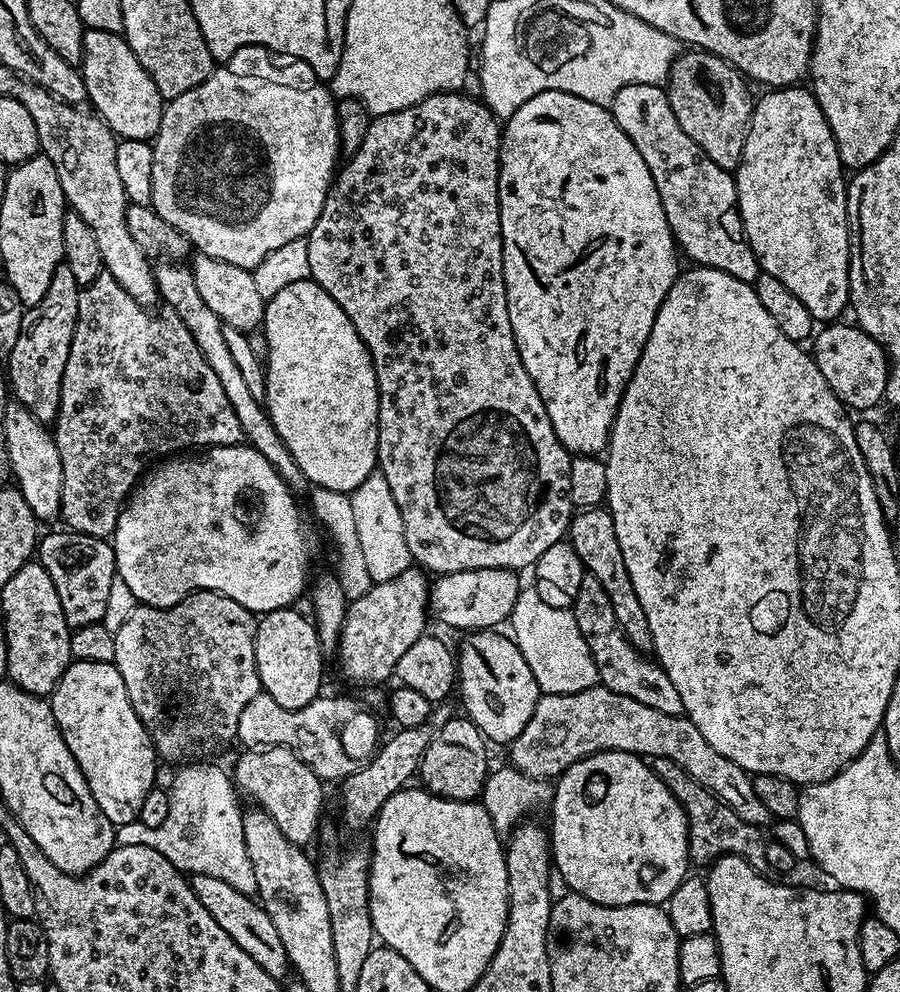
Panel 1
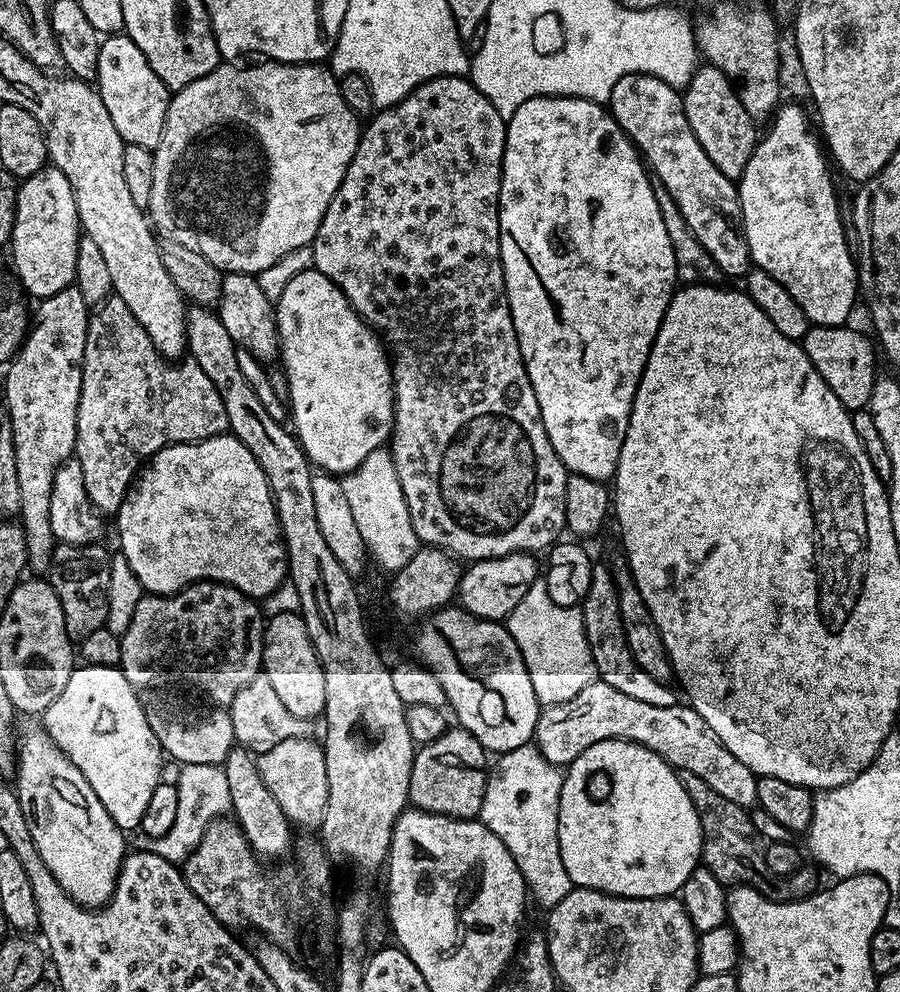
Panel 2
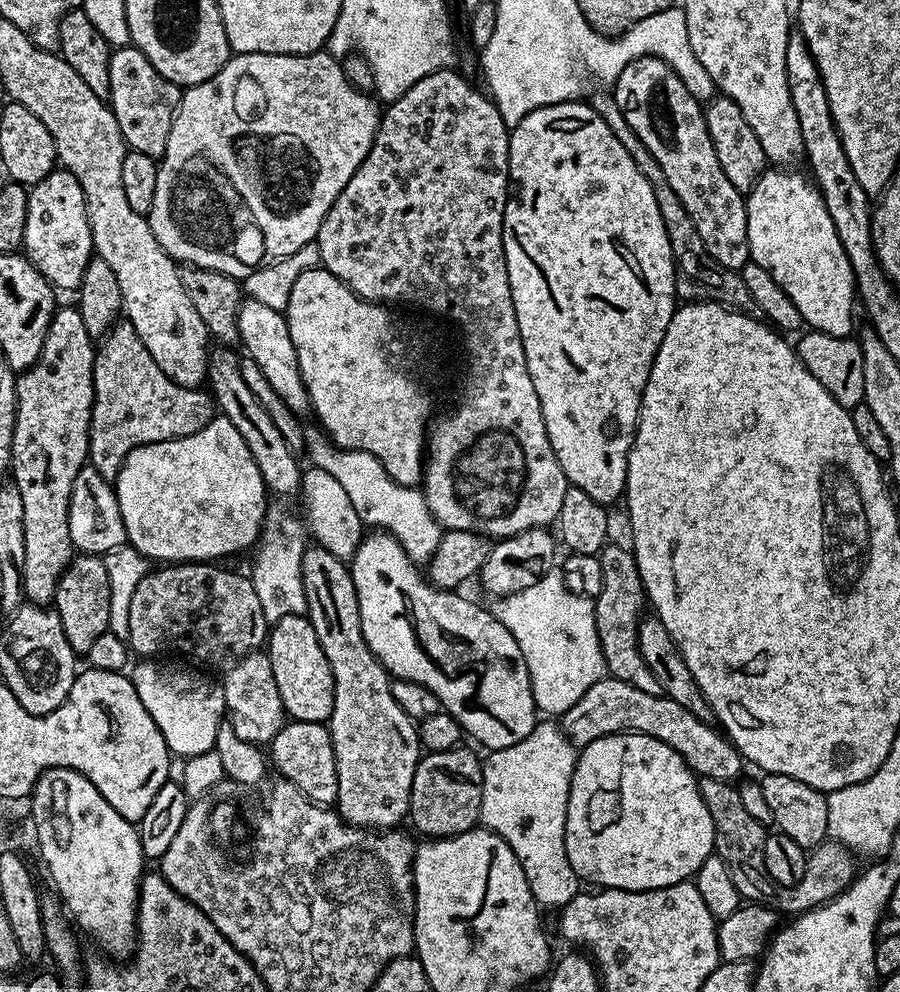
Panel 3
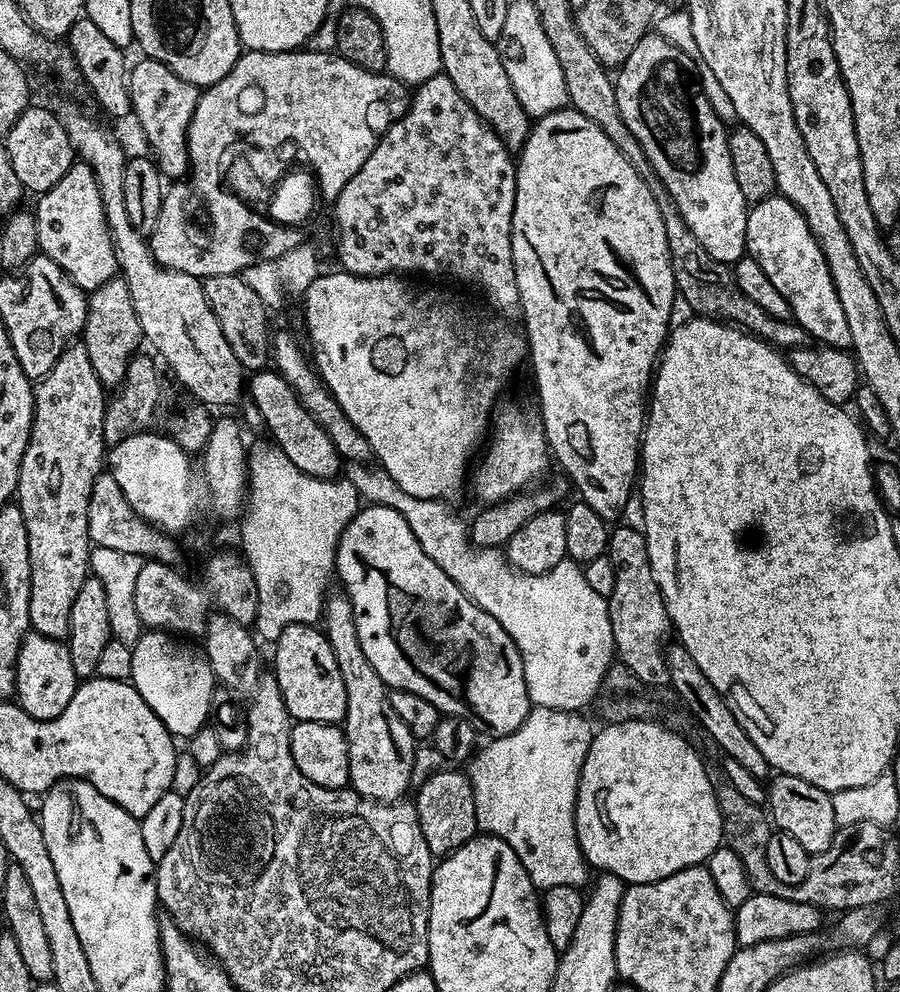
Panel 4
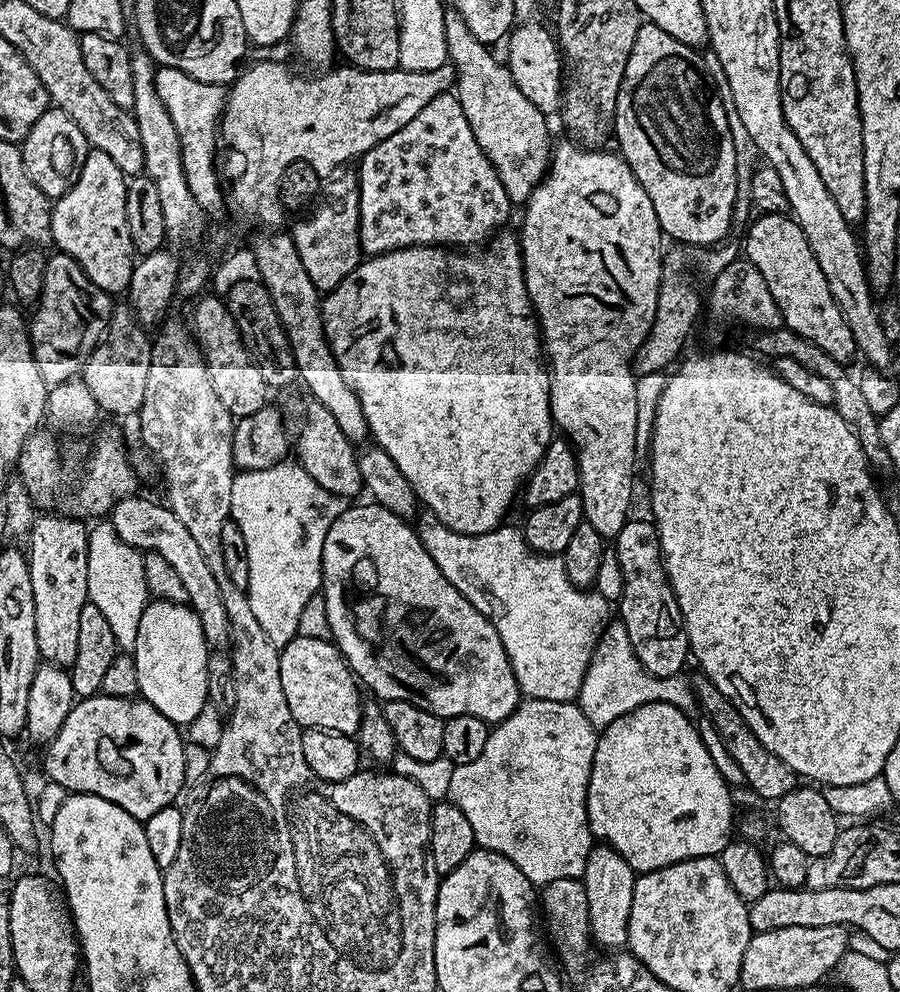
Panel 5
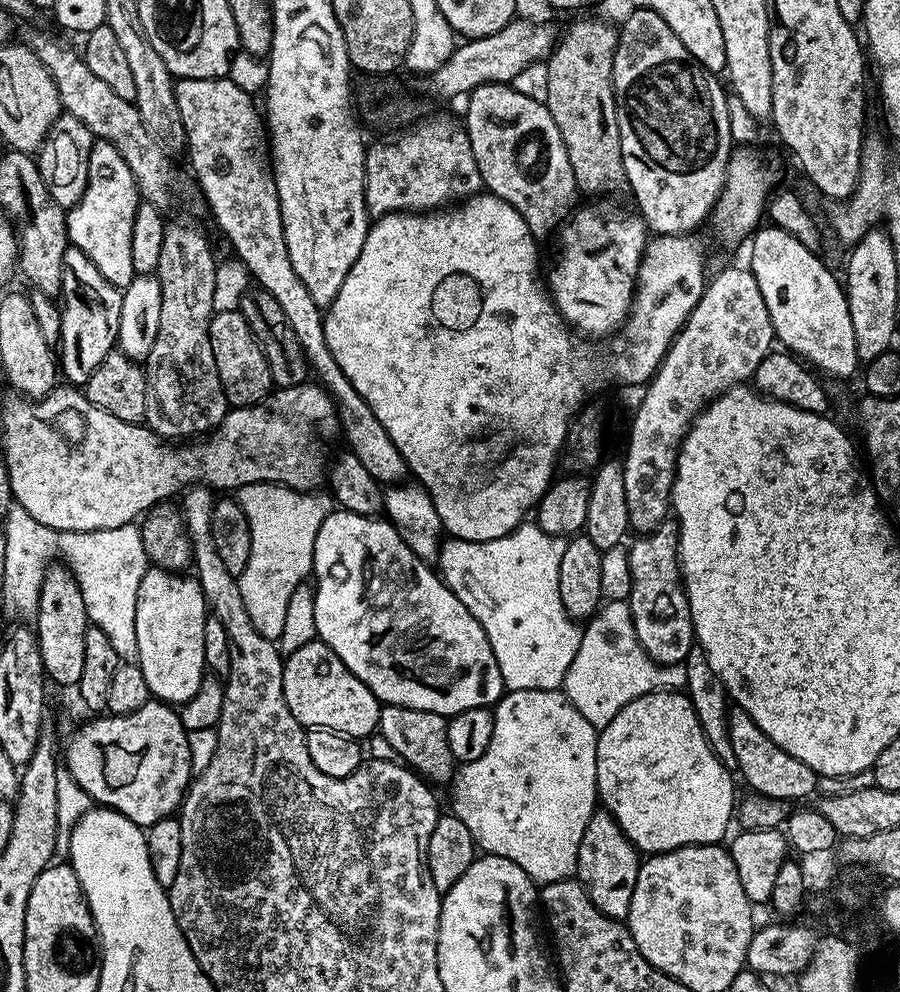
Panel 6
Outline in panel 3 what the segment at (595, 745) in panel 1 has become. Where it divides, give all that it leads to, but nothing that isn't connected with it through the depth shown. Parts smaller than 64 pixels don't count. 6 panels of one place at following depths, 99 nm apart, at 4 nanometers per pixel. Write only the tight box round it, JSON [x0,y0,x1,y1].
[562,678,742,782]

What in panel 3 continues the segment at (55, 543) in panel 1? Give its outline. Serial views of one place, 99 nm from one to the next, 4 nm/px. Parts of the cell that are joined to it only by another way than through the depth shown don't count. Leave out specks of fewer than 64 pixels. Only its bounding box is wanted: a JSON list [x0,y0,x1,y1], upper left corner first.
[54,555,110,654]

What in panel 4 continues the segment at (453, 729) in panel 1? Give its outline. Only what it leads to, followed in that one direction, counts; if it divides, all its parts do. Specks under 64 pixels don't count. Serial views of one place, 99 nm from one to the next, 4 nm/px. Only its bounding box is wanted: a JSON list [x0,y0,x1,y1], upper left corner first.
[414,766,478,858]

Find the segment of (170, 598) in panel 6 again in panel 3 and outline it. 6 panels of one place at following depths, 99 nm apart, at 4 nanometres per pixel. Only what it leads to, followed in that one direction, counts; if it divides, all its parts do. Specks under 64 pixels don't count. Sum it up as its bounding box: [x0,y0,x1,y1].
[130,658,226,758]

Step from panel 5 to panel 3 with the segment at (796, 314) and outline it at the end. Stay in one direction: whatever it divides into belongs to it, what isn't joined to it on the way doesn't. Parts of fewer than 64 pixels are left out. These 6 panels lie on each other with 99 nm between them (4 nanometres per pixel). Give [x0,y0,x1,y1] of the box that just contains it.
[747,170,858,336]

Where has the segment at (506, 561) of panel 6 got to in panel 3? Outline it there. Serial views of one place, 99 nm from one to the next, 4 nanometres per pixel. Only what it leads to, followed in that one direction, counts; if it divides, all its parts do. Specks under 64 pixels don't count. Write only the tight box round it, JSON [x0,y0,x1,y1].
[304,426,606,718]

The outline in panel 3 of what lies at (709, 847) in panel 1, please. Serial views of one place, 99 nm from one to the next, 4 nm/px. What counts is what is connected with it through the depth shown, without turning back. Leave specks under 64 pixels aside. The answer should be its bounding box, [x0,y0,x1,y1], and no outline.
[698,776,858,914]

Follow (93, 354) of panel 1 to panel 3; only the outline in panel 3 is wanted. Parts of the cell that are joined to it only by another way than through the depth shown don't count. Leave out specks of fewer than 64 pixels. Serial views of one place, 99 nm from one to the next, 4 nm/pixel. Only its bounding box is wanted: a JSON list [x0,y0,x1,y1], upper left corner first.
[88,322,214,481]

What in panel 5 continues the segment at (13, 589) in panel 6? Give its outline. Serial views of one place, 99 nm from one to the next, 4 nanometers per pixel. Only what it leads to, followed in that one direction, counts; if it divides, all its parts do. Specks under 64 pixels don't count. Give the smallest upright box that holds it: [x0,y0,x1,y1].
[88,522,146,649]

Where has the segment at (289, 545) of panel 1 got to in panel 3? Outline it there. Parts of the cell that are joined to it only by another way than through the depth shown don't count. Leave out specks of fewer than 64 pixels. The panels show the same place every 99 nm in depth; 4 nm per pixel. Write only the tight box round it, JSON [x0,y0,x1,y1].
[114,414,266,564]

